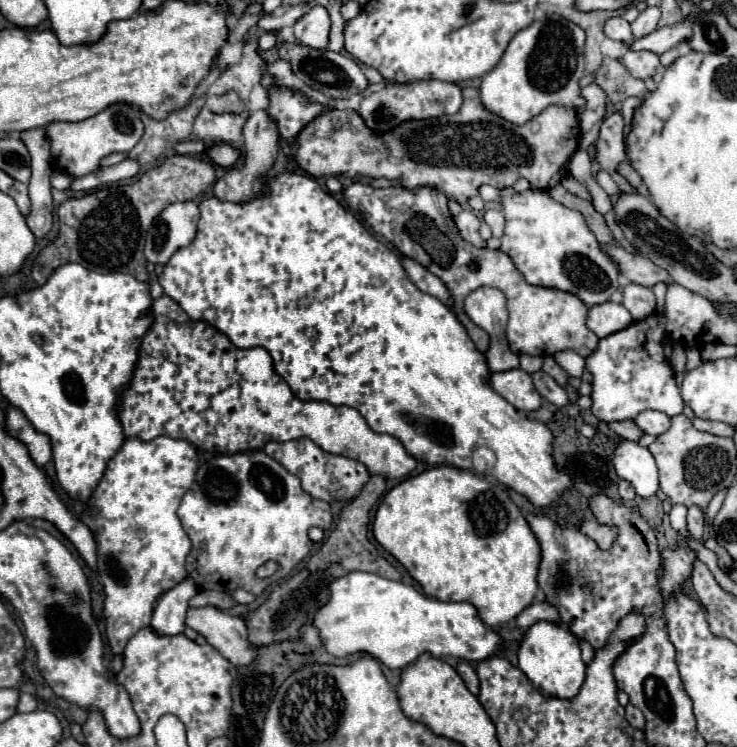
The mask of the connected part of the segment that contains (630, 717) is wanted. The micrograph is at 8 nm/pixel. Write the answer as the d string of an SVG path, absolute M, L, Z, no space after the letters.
M627 705L625 707L625 711L627 711L627 721L629 721L629 725L633 725L635 729L639 729L639 731L643 731L645 729L645 717L643 717L643 713L635 707L635 705Z

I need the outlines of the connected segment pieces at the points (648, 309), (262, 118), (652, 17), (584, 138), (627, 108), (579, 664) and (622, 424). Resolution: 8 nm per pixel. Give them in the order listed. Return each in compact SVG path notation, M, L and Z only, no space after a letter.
M629 283L623 287L623 307L633 315L635 321L641 321L655 311L655 295L649 287Z
M255 111L253 115L247 117L245 127L243 127L243 137L245 137L245 163L241 169L229 169L213 187L215 197L219 197L221 201L245 201L255 197L263 185L261 185L261 177L265 175L265 171L275 163L277 151L279 151L279 131L277 131L277 121L265 111Z
M647 7L645 11L641 11L641 13L639 13L639 17L631 23L633 37L635 37L635 39L641 39L641 37L645 37L645 35L653 33L653 29L657 29L659 17L661 17L659 7Z
M596 124L589 132L582 133L577 150L590 149L599 135L600 124Z
M627 97L623 103L621 103L621 115L625 117L625 133L629 131L629 123L631 123L631 117L633 117L633 109L639 105L639 97Z
M537 621L535 625L531 625L519 643L517 659L519 659L519 669L529 677L533 687L547 697L573 699L577 697L577 693L585 683L587 665L581 659L579 639L569 629L557 623Z
M611 421L611 423L607 423L609 425L609 429L613 431L613 433L617 433L617 435L621 435L621 437L625 437L625 439L631 439L631 441L637 441L643 433L639 431L639 427L633 423L633 421Z

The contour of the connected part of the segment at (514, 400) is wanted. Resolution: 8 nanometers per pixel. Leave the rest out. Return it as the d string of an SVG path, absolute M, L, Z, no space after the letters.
M511 369L505 373L491 373L491 389L507 399L517 411L535 411L541 405L541 395L535 391L529 373L523 369Z

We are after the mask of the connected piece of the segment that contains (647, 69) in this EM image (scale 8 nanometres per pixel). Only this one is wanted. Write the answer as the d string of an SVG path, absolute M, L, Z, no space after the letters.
M627 47L625 55L619 59L633 77L637 79L645 79L645 77L653 77L659 69L659 57L655 53L649 51L633 51Z

